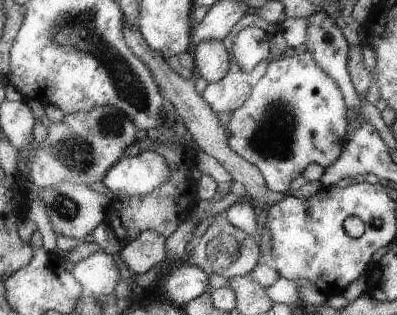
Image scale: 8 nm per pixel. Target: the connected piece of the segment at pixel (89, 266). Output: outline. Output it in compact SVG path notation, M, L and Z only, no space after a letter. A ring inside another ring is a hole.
M102 250L74 264L71 274L86 294L94 296L115 296L114 288L121 280L113 256Z

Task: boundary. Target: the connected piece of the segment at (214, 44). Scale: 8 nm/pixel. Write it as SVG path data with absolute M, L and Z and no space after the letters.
M206 40L195 46L192 54L197 77L209 84L226 77L229 70L230 54L220 40Z

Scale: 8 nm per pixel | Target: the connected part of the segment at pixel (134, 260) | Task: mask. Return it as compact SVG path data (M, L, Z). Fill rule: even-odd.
M146 230L144 233L141 233L138 238L134 241L131 241L129 244L122 245L122 250L120 250L120 257L124 264L128 267L128 271L131 273L132 277L137 275L142 275L148 272L151 268L154 268L156 264L164 261L168 256L165 244L165 236L158 234L154 230Z

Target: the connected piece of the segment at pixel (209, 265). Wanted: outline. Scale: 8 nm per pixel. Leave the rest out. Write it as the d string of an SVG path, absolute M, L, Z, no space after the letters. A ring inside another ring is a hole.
M224 213L216 214L209 221L208 230L188 249L191 253L190 264L198 266L208 275L217 274L226 279L249 275L262 261L258 240L244 230L234 227Z

